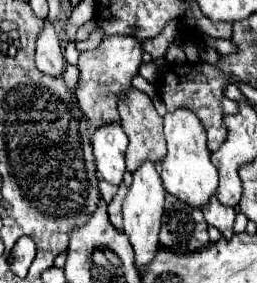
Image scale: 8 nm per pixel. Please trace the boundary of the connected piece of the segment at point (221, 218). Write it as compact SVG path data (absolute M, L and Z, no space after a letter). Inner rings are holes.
M213 197L213 201L209 201L209 205L205 205L203 213L205 213L205 221L209 225L217 227L223 233L223 237L231 239L231 235L233 235L233 221L235 221L233 207L221 205L217 201L217 197Z

